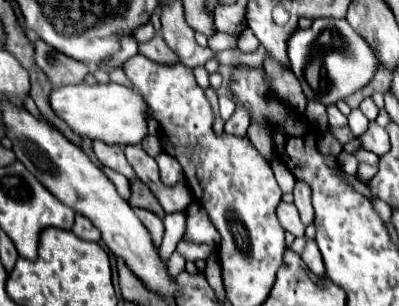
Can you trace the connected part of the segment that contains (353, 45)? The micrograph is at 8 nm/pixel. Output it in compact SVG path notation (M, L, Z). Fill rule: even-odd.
M316 19L310 29L298 29L288 41L288 57L304 95L324 105L334 105L366 87L380 65L376 49L370 47L346 19Z

